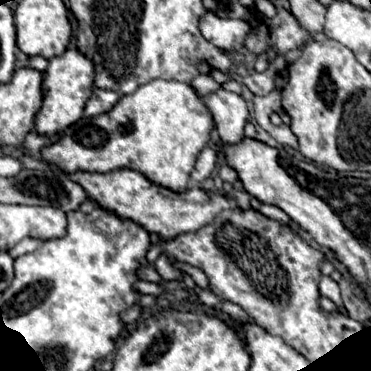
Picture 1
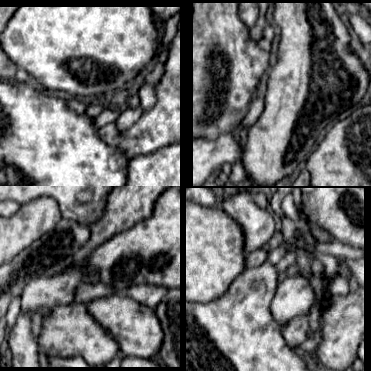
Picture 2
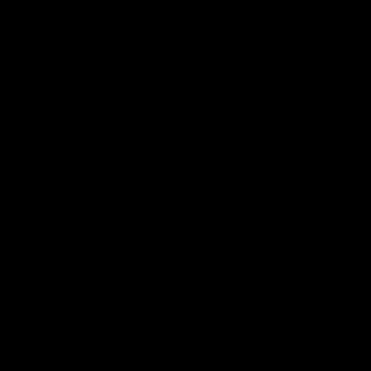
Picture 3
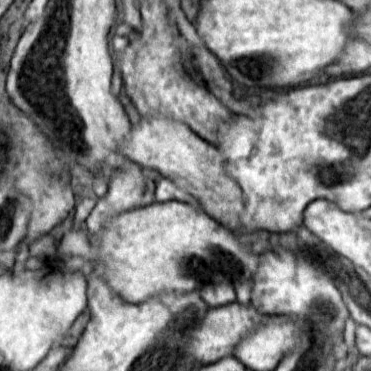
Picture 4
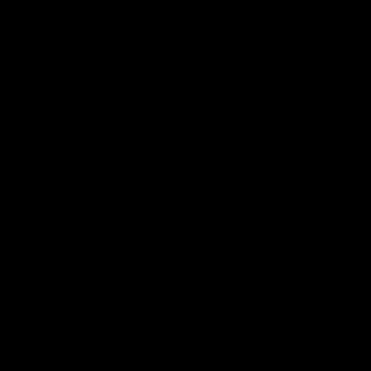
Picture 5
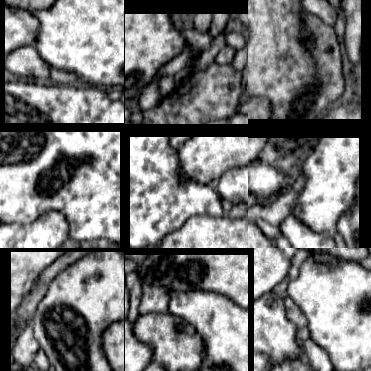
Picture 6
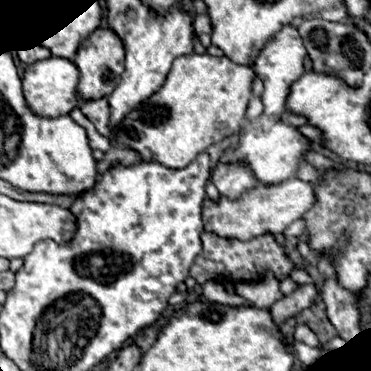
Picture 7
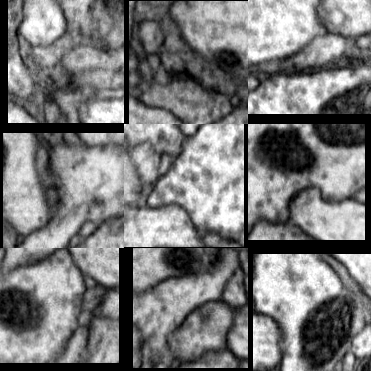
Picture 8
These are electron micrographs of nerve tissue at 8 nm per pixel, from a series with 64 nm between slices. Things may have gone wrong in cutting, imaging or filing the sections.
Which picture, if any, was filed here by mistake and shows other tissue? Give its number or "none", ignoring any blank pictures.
none

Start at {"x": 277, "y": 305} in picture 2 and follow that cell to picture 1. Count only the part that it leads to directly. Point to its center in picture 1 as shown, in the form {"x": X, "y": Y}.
{"x": 228, "y": 34}

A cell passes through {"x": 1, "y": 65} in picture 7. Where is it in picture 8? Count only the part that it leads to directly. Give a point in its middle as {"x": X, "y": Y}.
{"x": 317, "y": 316}

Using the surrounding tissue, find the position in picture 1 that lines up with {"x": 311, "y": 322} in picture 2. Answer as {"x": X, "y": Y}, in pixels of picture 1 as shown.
{"x": 232, "y": 2}

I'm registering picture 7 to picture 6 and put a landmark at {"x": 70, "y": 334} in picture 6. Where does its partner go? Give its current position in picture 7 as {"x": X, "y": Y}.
{"x": 2, "y": 131}

